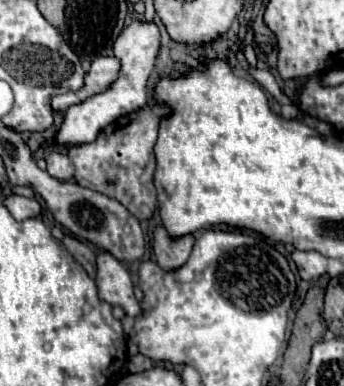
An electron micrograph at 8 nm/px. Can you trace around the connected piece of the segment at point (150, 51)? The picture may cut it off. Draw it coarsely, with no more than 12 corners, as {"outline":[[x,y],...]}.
{"outline":[[131,22],[113,44],[119,78],[65,112],[57,144],[93,142],[147,104],[161,32]]}

